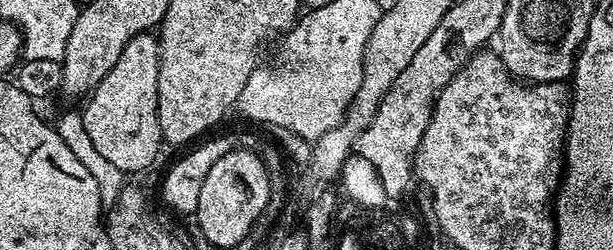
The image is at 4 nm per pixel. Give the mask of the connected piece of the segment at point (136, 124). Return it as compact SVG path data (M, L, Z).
M147 31L128 39L112 71L108 71L98 86L90 90L85 98L86 106L81 106L84 129L93 146L125 175L144 172L164 149L158 118L159 79L158 38Z

